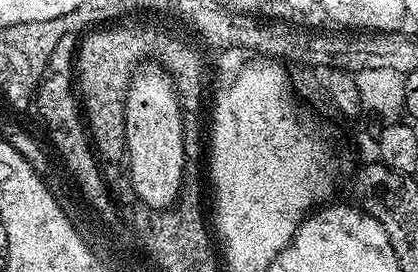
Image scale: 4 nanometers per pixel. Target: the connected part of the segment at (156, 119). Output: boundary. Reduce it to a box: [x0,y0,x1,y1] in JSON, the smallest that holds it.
[126,66,188,209]

